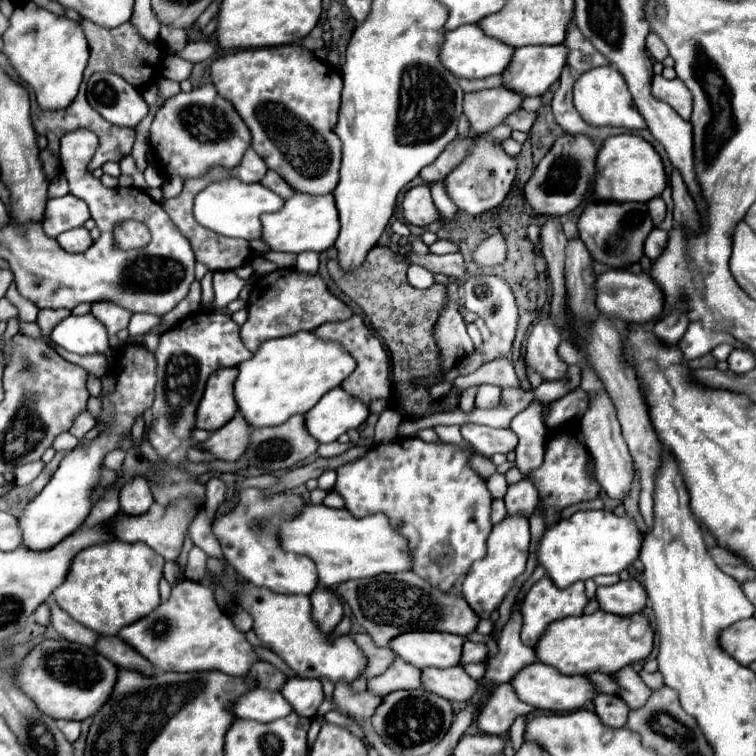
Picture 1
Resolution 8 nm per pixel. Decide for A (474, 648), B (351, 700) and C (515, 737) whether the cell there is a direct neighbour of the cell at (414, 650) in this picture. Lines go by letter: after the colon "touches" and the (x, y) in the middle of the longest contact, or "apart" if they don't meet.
A: touches (461, 651)
B: apart
C: apart

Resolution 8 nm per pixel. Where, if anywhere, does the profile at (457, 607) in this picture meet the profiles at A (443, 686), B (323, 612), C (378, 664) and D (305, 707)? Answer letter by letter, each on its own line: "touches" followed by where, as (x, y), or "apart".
A: apart
B: touches (338, 595)
C: touches (373, 639)
D: apart

